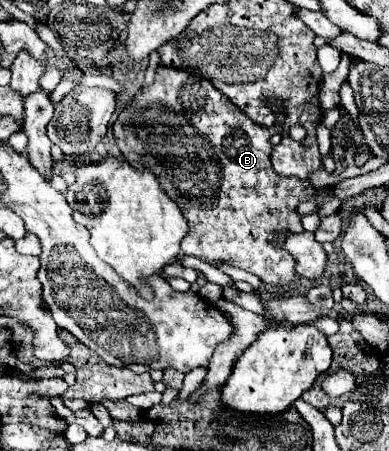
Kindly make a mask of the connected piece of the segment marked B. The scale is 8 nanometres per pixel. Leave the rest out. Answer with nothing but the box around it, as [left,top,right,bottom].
[113,65,317,287]

